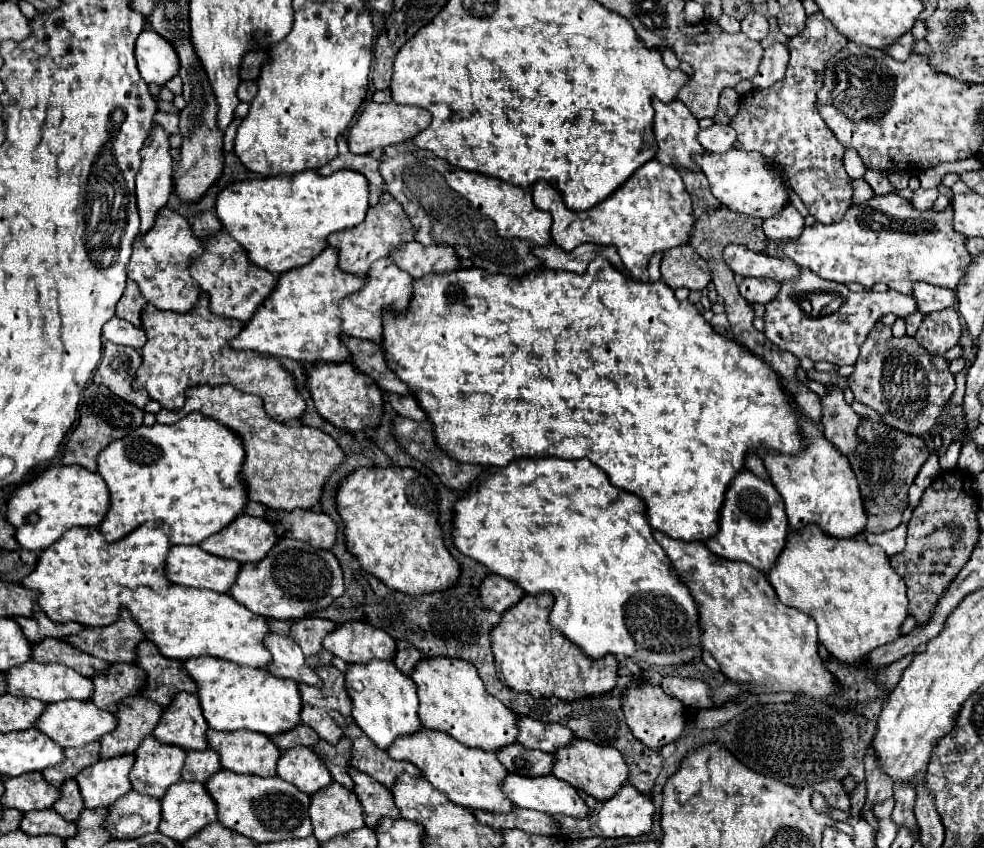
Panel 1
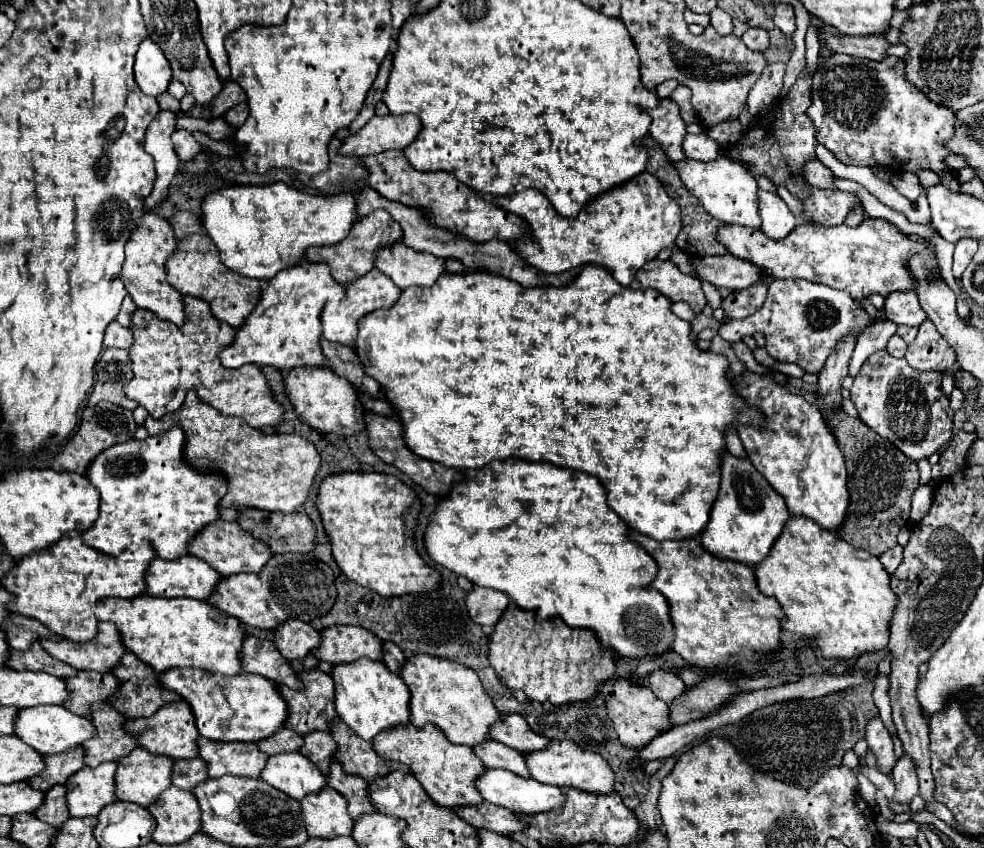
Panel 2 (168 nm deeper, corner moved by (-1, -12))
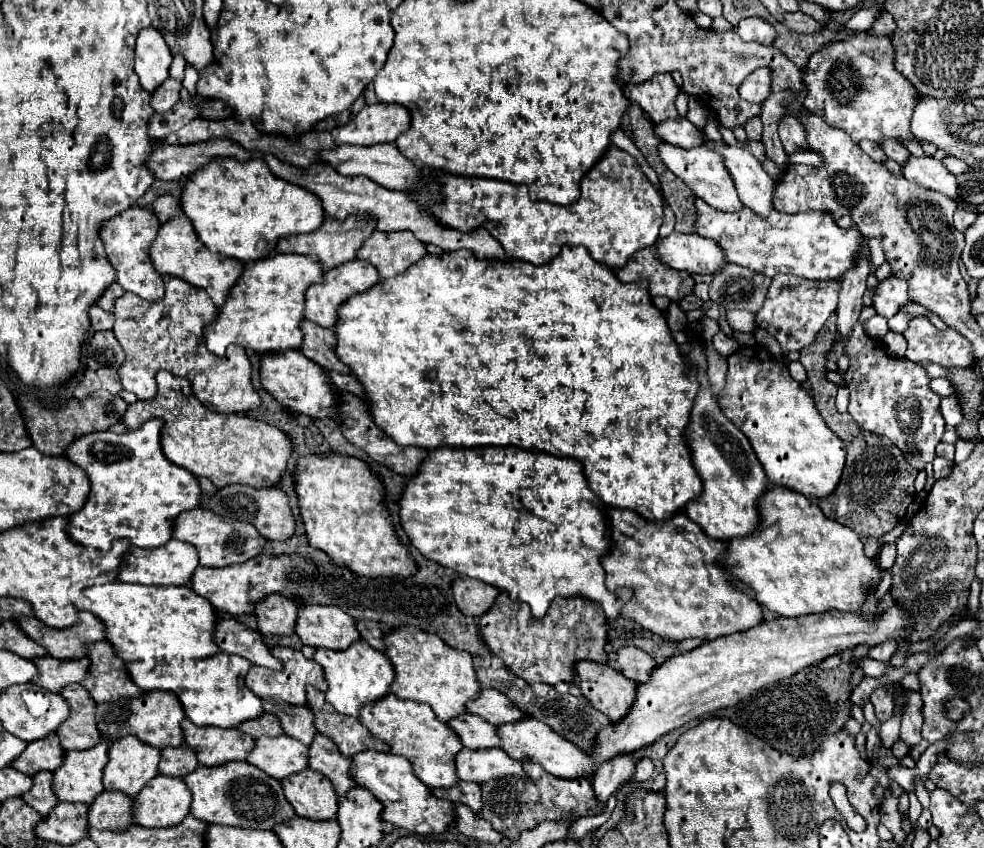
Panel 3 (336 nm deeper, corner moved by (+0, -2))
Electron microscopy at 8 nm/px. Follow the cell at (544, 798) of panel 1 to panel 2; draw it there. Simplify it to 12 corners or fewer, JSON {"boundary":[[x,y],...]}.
{"boundary":[[486,769],[476,779],[484,801],[514,813],[562,807],[554,785]]}

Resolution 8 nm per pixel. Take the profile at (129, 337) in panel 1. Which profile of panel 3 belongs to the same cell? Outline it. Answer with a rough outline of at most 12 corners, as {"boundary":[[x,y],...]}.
{"boundary":[[101,307],[91,309],[91,327],[95,331],[111,331],[113,313]]}

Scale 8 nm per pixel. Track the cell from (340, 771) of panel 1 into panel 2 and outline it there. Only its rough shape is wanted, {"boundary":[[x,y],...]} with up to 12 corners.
{"boundary":[[328,731],[304,737],[300,753],[324,775],[334,759],[336,743]]}

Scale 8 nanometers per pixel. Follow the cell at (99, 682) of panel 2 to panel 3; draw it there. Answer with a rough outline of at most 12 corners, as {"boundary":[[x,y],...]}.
{"boundary":[[89,657],[33,661],[41,669],[35,685],[61,693],[89,671]]}

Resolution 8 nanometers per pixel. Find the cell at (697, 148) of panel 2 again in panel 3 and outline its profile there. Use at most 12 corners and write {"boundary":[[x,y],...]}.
{"boundary":[[685,117],[655,125],[671,145],[691,149],[703,145],[703,129]]}

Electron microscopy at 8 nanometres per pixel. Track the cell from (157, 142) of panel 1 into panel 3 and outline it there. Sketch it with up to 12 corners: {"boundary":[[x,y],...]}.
{"boundary":[[163,81],[151,97],[154,111],[167,113],[179,101],[181,81]]}

